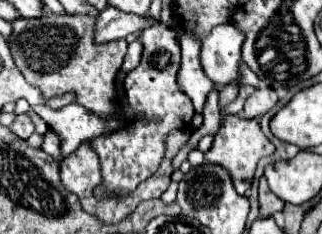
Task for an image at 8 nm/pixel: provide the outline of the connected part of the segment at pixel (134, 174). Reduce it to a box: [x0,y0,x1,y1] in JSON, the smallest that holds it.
[91,23,195,199]

